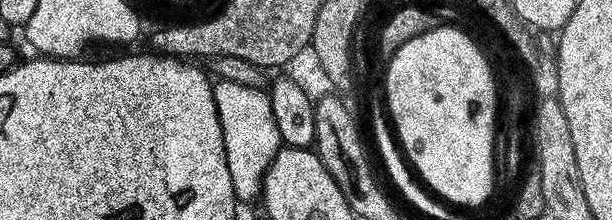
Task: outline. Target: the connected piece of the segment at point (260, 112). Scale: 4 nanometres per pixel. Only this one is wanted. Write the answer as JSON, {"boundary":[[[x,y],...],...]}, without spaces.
{"boundary":[[[219,80],[213,83],[213,88],[234,197],[239,203],[250,202],[254,197],[255,201],[263,193],[264,179],[279,157],[278,149],[282,150],[284,146],[280,132],[277,131],[269,93],[265,89]]]}

